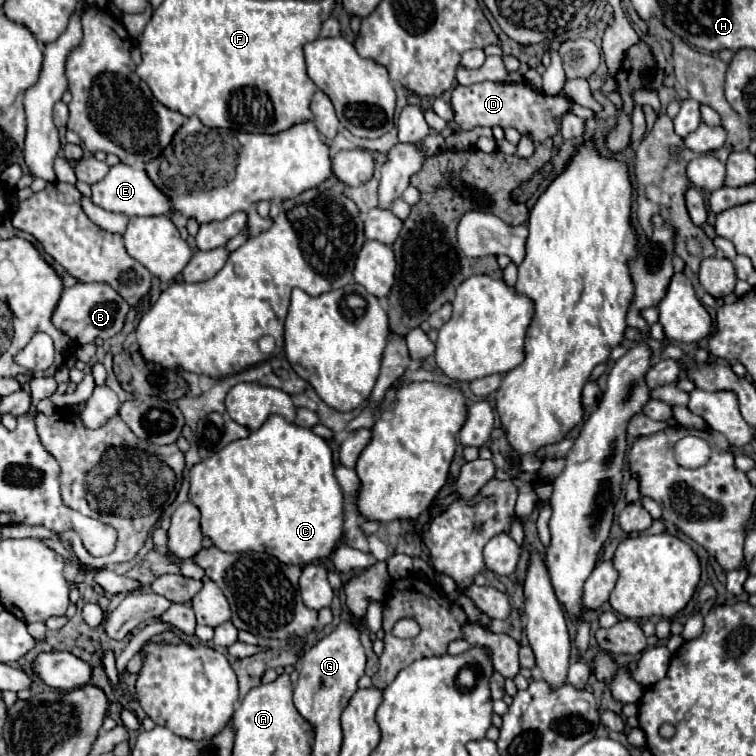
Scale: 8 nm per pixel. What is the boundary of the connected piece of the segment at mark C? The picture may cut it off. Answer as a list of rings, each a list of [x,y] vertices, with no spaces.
[[[270,416],[258,430],[250,432],[248,438],[244,440],[236,440],[236,442],[230,442],[228,446],[224,446],[220,452],[216,452],[214,456],[194,464],[190,468],[190,502],[196,504],[196,508],[200,510],[202,514],[202,520],[200,520],[200,528],[202,528],[202,534],[206,538],[212,540],[212,544],[222,550],[222,552],[264,552],[264,554],[270,554],[270,556],[276,556],[282,564],[296,564],[296,566],[306,566],[314,560],[320,560],[320,558],[326,558],[332,554],[332,550],[336,548],[340,536],[342,536],[342,490],[340,490],[340,484],[334,476],[334,462],[332,462],[332,450],[330,446],[326,444],[326,440],[322,440],[320,436],[316,436],[312,430],[308,428],[302,428],[302,426],[296,426],[296,424],[290,424],[286,422],[282,416]]]

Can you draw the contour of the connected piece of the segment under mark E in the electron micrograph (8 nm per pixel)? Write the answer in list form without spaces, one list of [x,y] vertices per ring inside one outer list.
[[[128,164],[112,166],[104,180],[92,184],[90,200],[108,212],[122,212],[126,216],[156,216],[166,214],[170,210],[168,200],[164,200],[164,194],[148,180],[146,172],[142,168],[132,168]]]

